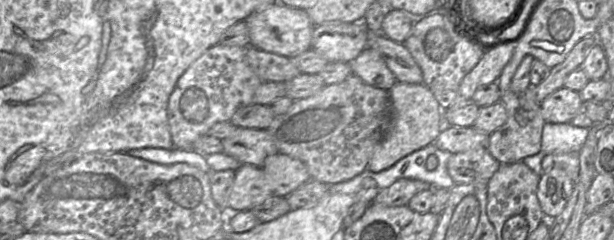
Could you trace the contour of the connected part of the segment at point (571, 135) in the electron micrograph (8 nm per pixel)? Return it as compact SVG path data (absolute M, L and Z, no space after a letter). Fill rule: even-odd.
M550 123L543 126L541 149L533 156L523 159L523 163L533 172L541 175L542 159L549 154L579 153L588 137L589 129L571 123Z

